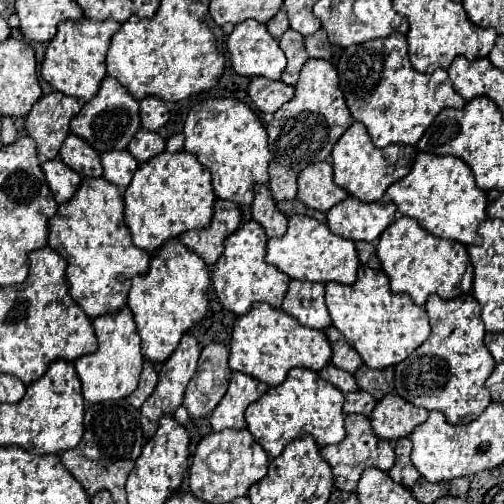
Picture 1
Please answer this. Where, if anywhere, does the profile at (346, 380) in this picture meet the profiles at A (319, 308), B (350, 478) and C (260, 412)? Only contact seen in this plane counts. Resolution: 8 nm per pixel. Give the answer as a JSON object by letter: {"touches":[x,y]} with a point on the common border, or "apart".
{"A":"apart","B":"apart","C":{"touches":[330,383]}}

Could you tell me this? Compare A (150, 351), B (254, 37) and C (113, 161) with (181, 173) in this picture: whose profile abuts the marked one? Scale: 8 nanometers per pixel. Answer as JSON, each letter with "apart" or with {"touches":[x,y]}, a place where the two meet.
{"A":{"touches":[164,244]},"B":"apart","C":{"touches":[133,177]}}

